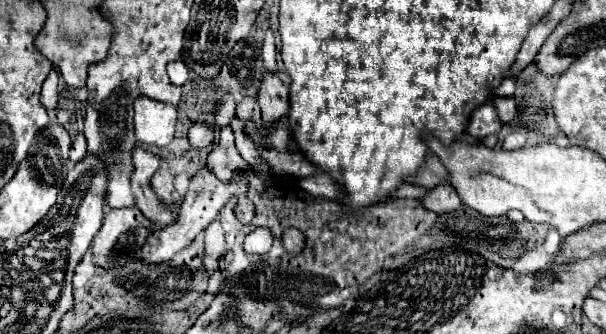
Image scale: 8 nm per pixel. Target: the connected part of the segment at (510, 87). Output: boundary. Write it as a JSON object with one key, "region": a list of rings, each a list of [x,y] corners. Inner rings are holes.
{"region":[[[507,77],[503,79],[501,86],[493,90],[493,96],[512,97],[516,90],[517,77]]]}

